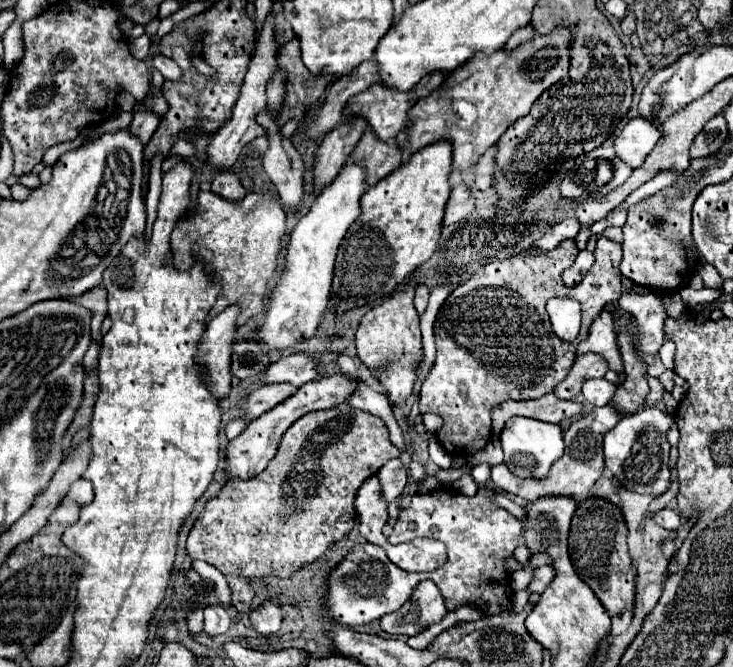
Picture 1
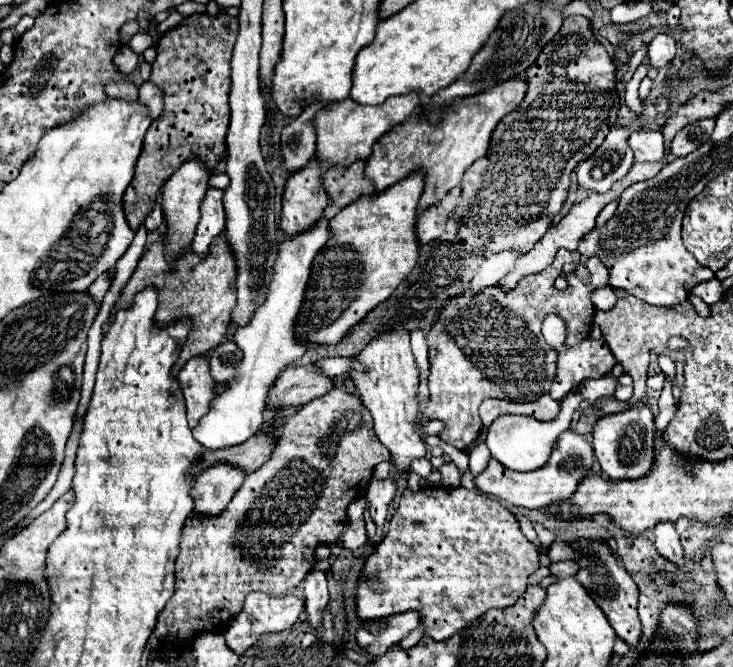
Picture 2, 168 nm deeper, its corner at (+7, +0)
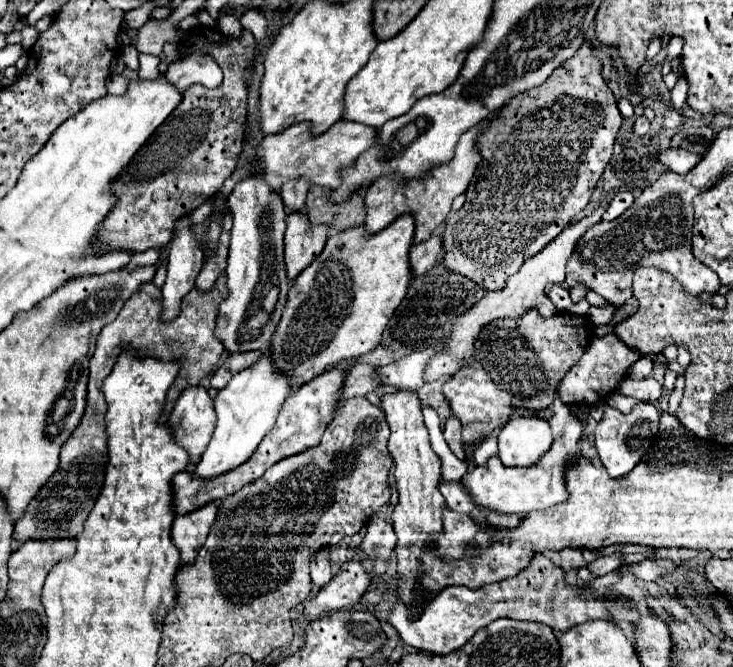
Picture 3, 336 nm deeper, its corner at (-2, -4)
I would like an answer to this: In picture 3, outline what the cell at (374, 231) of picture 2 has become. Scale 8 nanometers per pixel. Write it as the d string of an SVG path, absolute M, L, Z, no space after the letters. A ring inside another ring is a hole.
M401 215L401 219L397 219L377 235L365 235L363 227L333 233L327 239L321 255L291 283L281 323L277 325L269 347L273 365L289 377L291 387L301 387L313 377L321 375L325 369L341 361L365 355L379 345L389 319L401 305L411 283L409 249L413 243L413 225L415 221L411 215Z

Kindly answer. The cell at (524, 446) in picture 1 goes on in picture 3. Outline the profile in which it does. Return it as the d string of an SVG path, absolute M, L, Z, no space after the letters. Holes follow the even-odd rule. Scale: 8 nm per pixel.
M513 415L499 433L499 459L505 467L529 467L549 451L551 443L551 427L545 419Z

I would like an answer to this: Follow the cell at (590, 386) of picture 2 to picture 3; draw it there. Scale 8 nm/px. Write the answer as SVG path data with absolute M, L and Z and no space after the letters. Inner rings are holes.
M627 377L619 385L619 393L635 397L639 401L651 401L653 403L653 401L657 401L661 397L663 385L653 377L647 377L647 379L641 379L641 381L635 381L635 379Z

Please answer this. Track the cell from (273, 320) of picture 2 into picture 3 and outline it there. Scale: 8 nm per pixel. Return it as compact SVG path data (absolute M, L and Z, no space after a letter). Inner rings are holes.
M263 351L263 357L253 367L237 373L215 397L217 427L213 431L207 451L203 453L195 469L195 477L213 479L243 465L255 453L261 439L273 429L277 413L281 411L289 393L289 379L273 367L269 351Z

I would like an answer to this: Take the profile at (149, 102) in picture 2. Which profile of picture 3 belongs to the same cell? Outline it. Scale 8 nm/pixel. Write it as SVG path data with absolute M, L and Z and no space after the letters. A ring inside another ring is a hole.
M199 51L173 63L165 75L181 93L195 83L203 83L205 87L213 89L213 87L219 87L223 81L221 67L213 61L211 55L205 55Z

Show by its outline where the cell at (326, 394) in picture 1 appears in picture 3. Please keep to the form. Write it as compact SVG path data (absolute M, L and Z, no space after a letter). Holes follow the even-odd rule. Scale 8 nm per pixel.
M209 503L189 515L181 515L173 521L171 527L171 539L175 547L179 549L181 565L193 563L197 557L197 551L205 545L205 539L209 535L209 529L217 517L219 503Z

